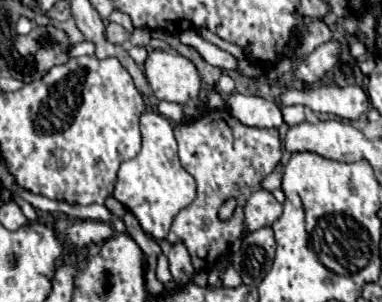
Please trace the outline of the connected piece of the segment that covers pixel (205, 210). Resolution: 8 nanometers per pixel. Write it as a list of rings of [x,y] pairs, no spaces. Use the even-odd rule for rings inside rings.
[[[226,113],[226,121],[216,117],[200,117],[188,123],[178,123],[174,127],[174,137],[178,141],[178,157],[182,167],[196,179],[198,183],[198,195],[194,199],[192,205],[188,205],[184,211],[180,211],[172,223],[172,229],[168,233],[168,241],[174,243],[184,243],[192,265],[196,271],[208,271],[212,269],[228,251],[228,247],[240,239],[246,233],[246,223],[244,223],[244,205],[248,201],[248,197],[260,189],[262,179],[272,173],[272,169],[276,167],[276,163],[282,159],[282,141],[280,141],[280,133],[278,129],[260,129],[260,127],[248,127],[242,125],[236,117],[232,117],[230,113]],[[228,199],[236,199],[236,209],[234,215],[228,221],[222,221],[218,217],[218,209],[228,201]]]

